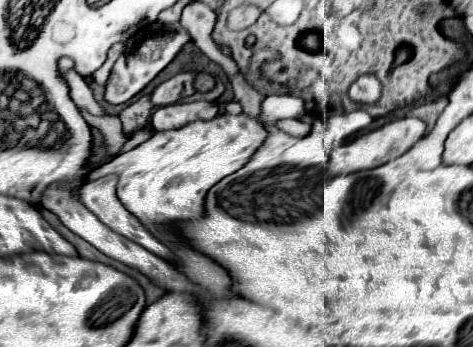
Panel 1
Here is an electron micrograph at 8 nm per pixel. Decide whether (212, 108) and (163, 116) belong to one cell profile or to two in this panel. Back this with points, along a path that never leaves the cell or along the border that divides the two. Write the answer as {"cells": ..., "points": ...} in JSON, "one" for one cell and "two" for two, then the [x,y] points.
{"cells":"one","points":[[176,118]]}

